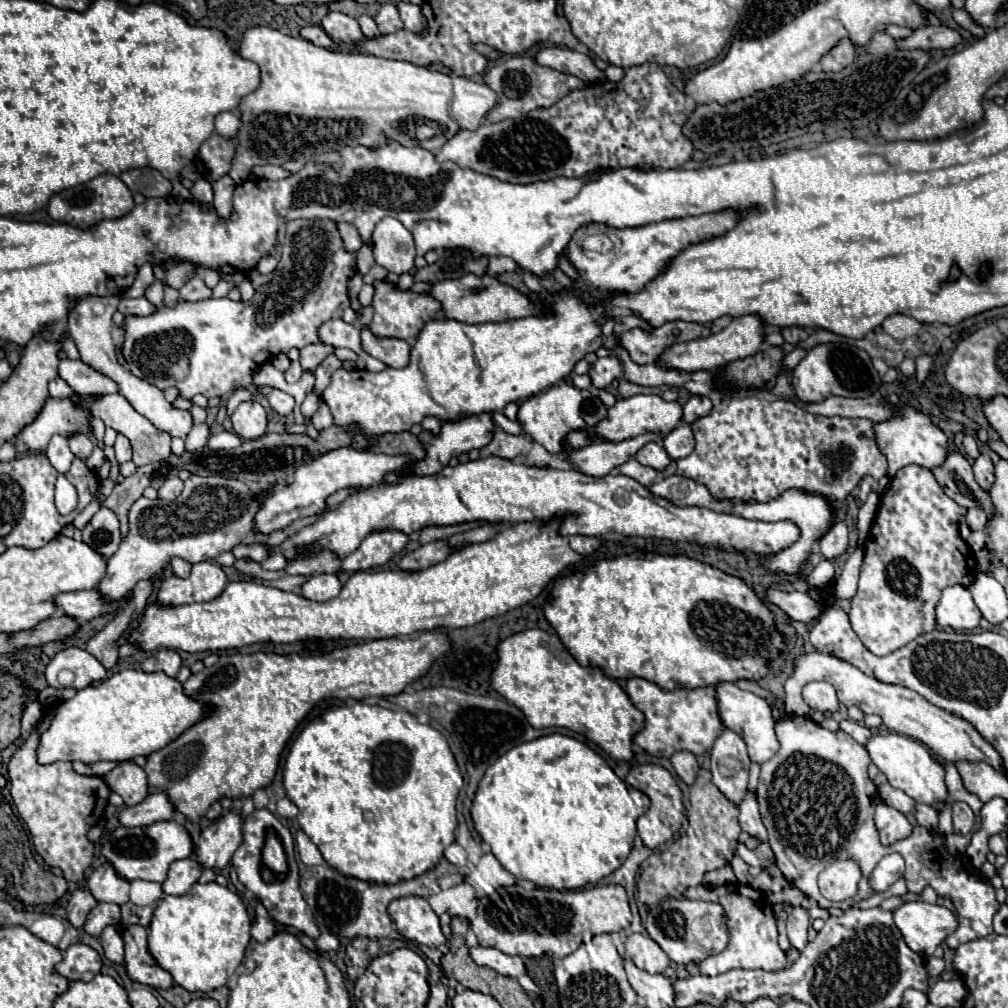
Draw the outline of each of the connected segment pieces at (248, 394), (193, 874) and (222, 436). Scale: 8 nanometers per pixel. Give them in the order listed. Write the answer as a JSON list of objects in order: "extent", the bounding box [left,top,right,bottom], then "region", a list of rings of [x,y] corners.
[{"extent":[228,388,252,415],"region":[[[241,388],[236,389],[234,393],[228,397],[228,415],[230,415],[230,411],[238,405],[238,403],[242,403],[244,401],[249,401],[252,397],[252,392],[248,389]]]},{"extent":[164,857,204,895],"region":[[[192,857],[174,861],[170,865],[168,879],[164,881],[164,893],[168,893],[168,895],[186,895],[192,889],[192,885],[198,881],[202,871],[204,871],[204,867]]]},{"extent":[208,421,242,451],"region":[[[215,421],[209,425],[212,438],[208,440],[208,446],[214,451],[216,449],[234,449],[242,444],[241,438],[237,434],[223,430]]]}]

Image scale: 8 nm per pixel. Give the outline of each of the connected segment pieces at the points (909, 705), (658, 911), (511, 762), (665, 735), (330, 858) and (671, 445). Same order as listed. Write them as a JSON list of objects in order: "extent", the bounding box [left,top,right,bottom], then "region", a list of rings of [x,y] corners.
[{"extent":[784,653,1006,775],"region":[[[804,653],[796,659],[796,671],[792,677],[788,677],[786,681],[786,699],[784,699],[784,707],[788,715],[806,715],[806,705],[802,703],[802,690],[806,683],[812,681],[826,681],[830,683],[836,691],[838,691],[838,699],[842,705],[846,707],[860,707],[864,713],[874,713],[880,715],[884,725],[890,731],[896,731],[900,735],[912,737],[916,741],[922,741],[932,753],[944,757],[950,763],[956,761],[982,761],[992,765],[996,771],[1006,775],[1004,769],[1004,761],[1000,757],[1000,753],[992,747],[992,743],[988,743],[970,721],[940,709],[936,705],[932,705],[930,701],[926,701],[922,695],[918,695],[916,691],[910,691],[902,685],[886,685],[876,681],[874,677],[868,677],[866,673],[862,673],[858,667],[836,659],[832,655],[824,655],[824,653]]]},{"extent":[644,899,726,965],"region":[[[664,899],[656,907],[650,909],[648,919],[644,923],[646,933],[666,951],[666,955],[678,963],[678,965],[688,965],[688,963],[698,963],[710,953],[718,953],[726,947],[726,915],[722,907],[716,903],[706,903],[706,901],[692,901],[692,899]]]},{"extent":[470,733,650,889],"region":[[[552,733],[516,745],[498,757],[486,769],[470,813],[482,841],[490,845],[494,857],[516,879],[528,879],[546,889],[578,889],[608,877],[628,857],[636,837],[636,819],[650,806],[645,794],[635,797],[631,788],[588,745],[574,737]]]},{"extent":[626,679,724,759],"region":[[[628,679],[626,693],[634,707],[646,715],[644,729],[634,737],[634,743],[656,757],[670,759],[678,751],[690,751],[694,755],[706,753],[716,737],[722,733],[724,723],[718,715],[718,701],[714,687],[698,689],[674,689],[662,691],[658,685],[646,679]]]},{"extent":[284,703,462,885],"region":[[[354,703],[354,705],[338,705],[338,707],[328,709],[320,719],[310,721],[300,731],[300,735],[294,739],[294,743],[290,747],[290,753],[286,757],[286,767],[284,767],[284,789],[286,789],[288,799],[300,809],[300,813],[298,813],[300,829],[320,849],[324,861],[330,867],[338,869],[342,875],[378,883],[378,885],[392,885],[392,883],[400,883],[406,879],[414,879],[414,877],[426,873],[430,867],[434,867],[440,861],[444,849],[450,843],[454,843],[456,797],[458,797],[460,787],[462,787],[462,773],[456,765],[456,759],[454,759],[444,735],[438,729],[434,729],[432,725],[418,723],[418,719],[408,711],[392,711],[392,709],[384,709],[380,705]]]},{"extent":[662,423,694,461],"region":[[[680,423],[678,427],[674,427],[674,431],[670,431],[666,435],[662,445],[668,451],[670,459],[674,459],[674,461],[682,459],[682,457],[688,457],[694,451],[694,435],[692,435],[690,425]]]}]

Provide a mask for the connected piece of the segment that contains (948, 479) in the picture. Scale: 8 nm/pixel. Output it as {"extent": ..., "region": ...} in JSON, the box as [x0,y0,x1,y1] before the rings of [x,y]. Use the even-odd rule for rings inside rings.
{"extent":[932,451,994,521],"region":[[[950,451],[946,463],[934,469],[932,473],[938,479],[938,483],[944,487],[946,495],[950,495],[958,505],[966,509],[982,507],[986,511],[988,521],[994,517],[994,505],[990,493],[976,483],[970,461],[964,459],[958,451]]]}

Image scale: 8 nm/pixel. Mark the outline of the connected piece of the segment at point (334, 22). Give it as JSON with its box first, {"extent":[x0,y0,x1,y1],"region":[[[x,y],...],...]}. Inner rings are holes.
{"extent":[321,11,360,45],"region":[[[330,11],[322,19],[321,26],[324,31],[338,43],[354,45],[360,41],[360,27],[357,19],[346,14]]]}

